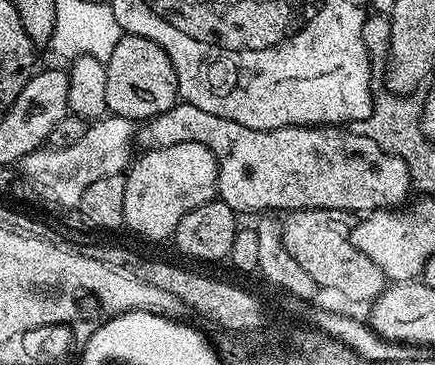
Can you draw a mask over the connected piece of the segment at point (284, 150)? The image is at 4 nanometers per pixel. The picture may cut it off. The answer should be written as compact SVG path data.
M178 103L174 107L170 107L170 111L151 118L139 130L138 141L139 144L144 144L143 148L145 150L170 147L174 143L202 143L202 147L210 147L210 151L218 163L216 191L219 200L224 201L226 207L230 207L238 215L244 215L244 213L264 213L267 209L280 209L279 211L291 211L293 209L347 209L357 215L367 215L377 209L395 210L397 207L403 206L409 200L408 191L410 192L413 188L413 179L408 173L407 163L401 158L395 157L394 154L388 154L382 150L377 143L374 143L373 139L368 139L366 135L358 135L348 127L337 127L335 125L291 125L290 127L278 127L277 129L255 129L254 127L242 127L242 123L234 123L234 119L222 119L222 115L210 115L210 111L202 111L202 107Z

